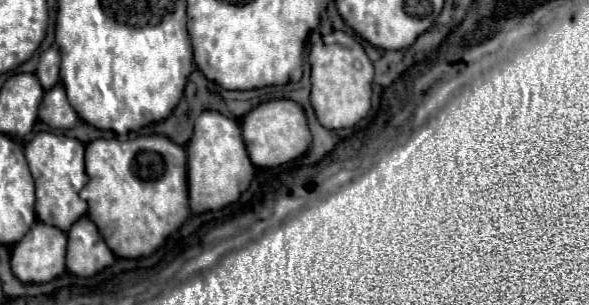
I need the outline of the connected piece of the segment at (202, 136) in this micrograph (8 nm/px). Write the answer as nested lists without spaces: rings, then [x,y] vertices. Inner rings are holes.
[[[205,110],[195,120],[193,138],[187,144],[187,178],[189,204],[193,212],[221,210],[239,200],[255,176],[255,168],[247,156],[241,128],[233,118]],[[237,194],[237,196],[235,196]]]

